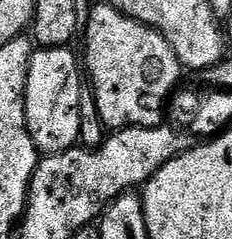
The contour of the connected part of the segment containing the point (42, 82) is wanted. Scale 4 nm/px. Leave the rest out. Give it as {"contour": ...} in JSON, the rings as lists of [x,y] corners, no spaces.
{"contour":[[[38,48],[30,57],[26,85],[26,127],[35,148],[43,155],[62,154],[79,145],[80,82],[84,74],[80,69],[79,55],[77,58],[72,51],[70,48]]]}

